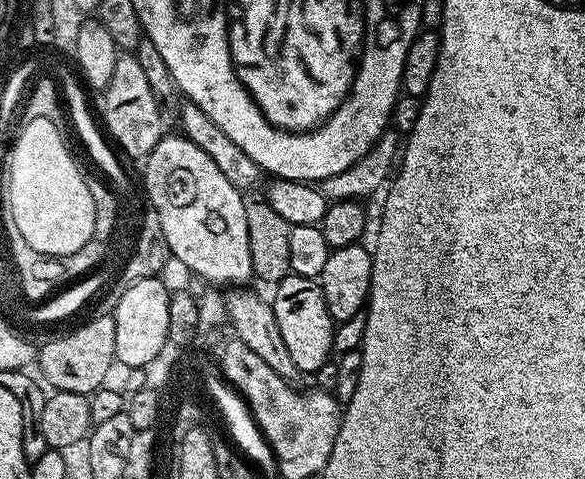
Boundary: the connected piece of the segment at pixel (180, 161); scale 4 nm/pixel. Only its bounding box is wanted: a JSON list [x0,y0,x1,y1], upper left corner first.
[144,132,254,288]

